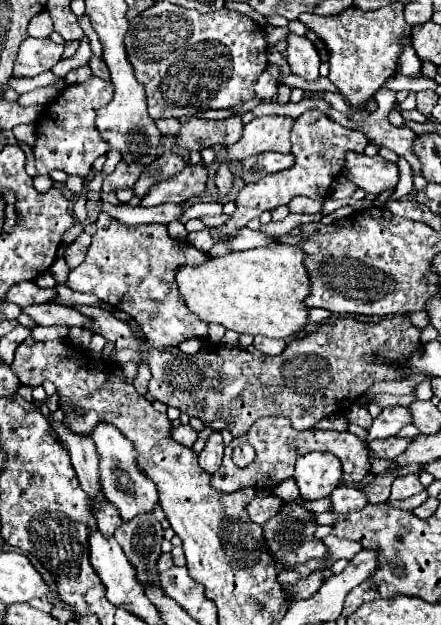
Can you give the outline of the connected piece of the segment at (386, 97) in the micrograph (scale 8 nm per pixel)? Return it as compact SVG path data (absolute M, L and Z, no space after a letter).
M378 90L376 92L376 102L378 102L378 108L364 120L354 120L354 118L348 118L346 114L342 112L328 112L328 118L344 124L344 126L350 126L350 128L358 128L362 132L366 132L368 140L376 146L386 146L390 150L394 150L398 156L404 156L408 160L408 164L412 166L412 172L414 174L422 174L422 166L420 166L420 158L416 156L414 152L414 142L418 138L416 132L412 132L410 128L396 128L388 122L388 118L384 116L384 104L394 104L394 94L396 92L390 92L390 90Z

